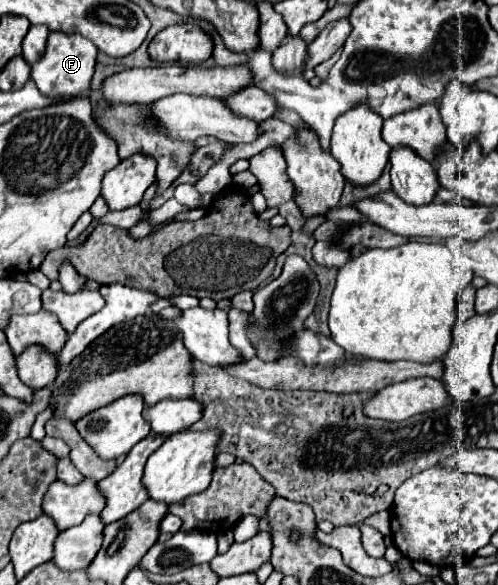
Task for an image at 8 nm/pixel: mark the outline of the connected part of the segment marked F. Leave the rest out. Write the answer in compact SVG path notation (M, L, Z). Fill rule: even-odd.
M53 31L47 39L45 55L33 65L31 79L49 97L83 95L89 89L89 83L91 83L91 77L95 71L95 57L97 57L97 47L93 41L85 39L79 33L69 35L63 31Z

